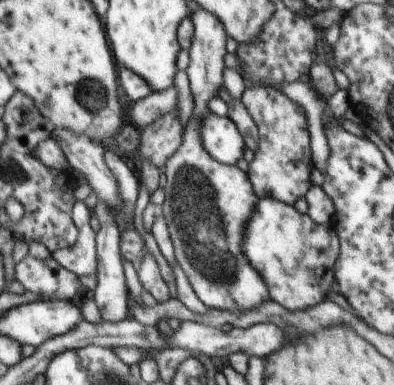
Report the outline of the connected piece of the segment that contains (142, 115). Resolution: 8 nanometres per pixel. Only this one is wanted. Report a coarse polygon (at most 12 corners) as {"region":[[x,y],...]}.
{"region":[[173,85],[133,102],[128,118],[146,127],[177,110]]}

